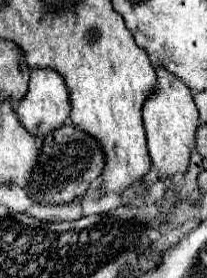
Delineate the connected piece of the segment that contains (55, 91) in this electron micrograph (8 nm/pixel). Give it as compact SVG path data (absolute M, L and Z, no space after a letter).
M48 68L32 70L28 94L20 100L20 104L16 108L16 116L18 116L20 124L26 130L30 130L36 138L44 138L50 132L64 126L68 114L70 114L70 98L68 98L68 90L66 90L62 76L58 76L58 72L48 70Z

